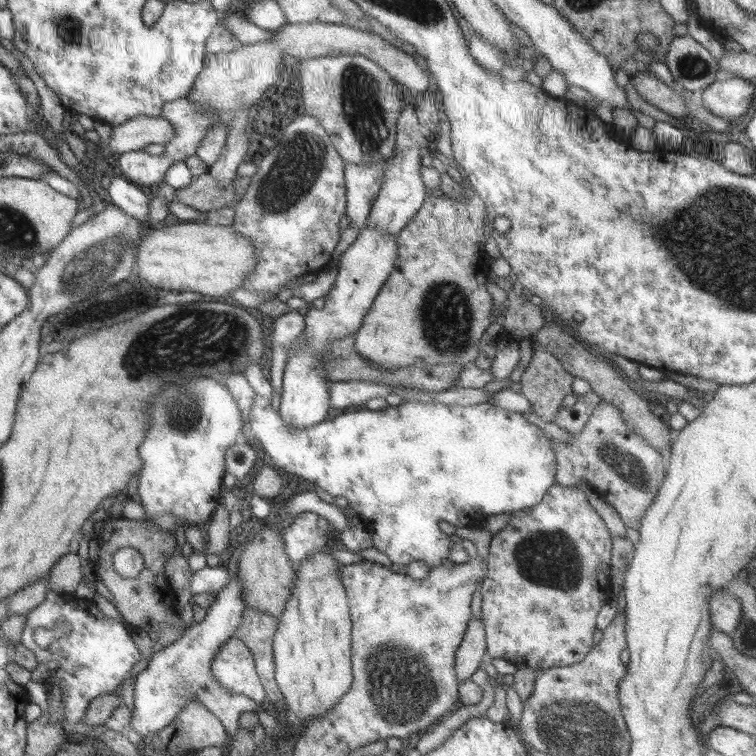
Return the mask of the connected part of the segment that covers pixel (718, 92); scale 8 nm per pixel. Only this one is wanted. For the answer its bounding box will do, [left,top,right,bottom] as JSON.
[701,78,753,120]

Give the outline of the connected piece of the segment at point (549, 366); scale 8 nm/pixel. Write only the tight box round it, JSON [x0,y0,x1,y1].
[519,342,573,422]

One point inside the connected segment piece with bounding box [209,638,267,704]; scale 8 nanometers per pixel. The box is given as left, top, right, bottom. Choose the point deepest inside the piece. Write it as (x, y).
(234, 668)

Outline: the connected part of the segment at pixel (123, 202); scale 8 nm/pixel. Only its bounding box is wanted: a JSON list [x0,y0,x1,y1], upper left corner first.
[107,176,149,222]

